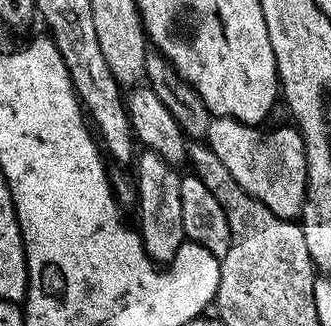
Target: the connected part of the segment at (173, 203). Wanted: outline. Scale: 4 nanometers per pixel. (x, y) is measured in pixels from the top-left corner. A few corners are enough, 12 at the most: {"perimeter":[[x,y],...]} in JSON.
{"perimeter":[[157,153],[140,154],[141,245],[168,263],[187,241],[182,174]]}

